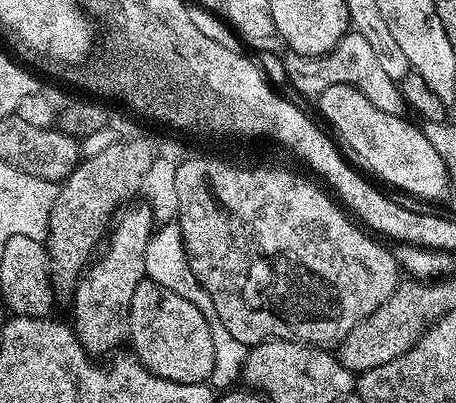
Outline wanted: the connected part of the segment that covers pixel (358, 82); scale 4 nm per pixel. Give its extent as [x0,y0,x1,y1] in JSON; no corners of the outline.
[284,30,401,114]

